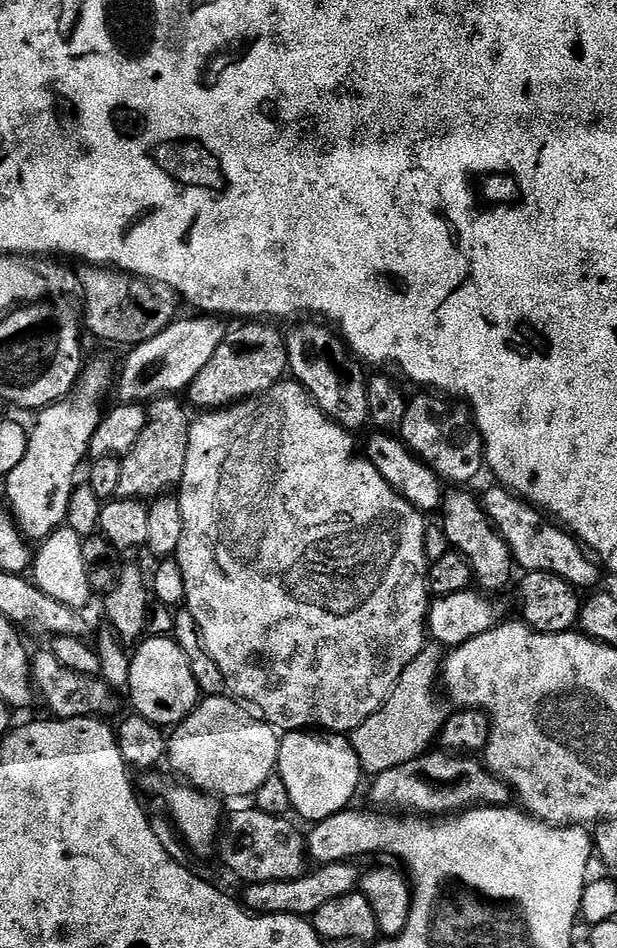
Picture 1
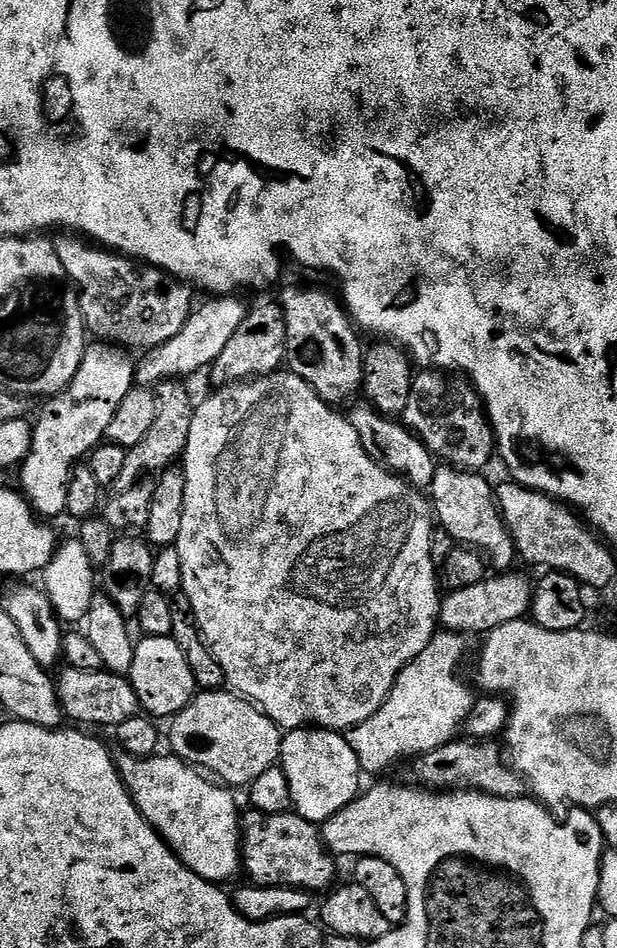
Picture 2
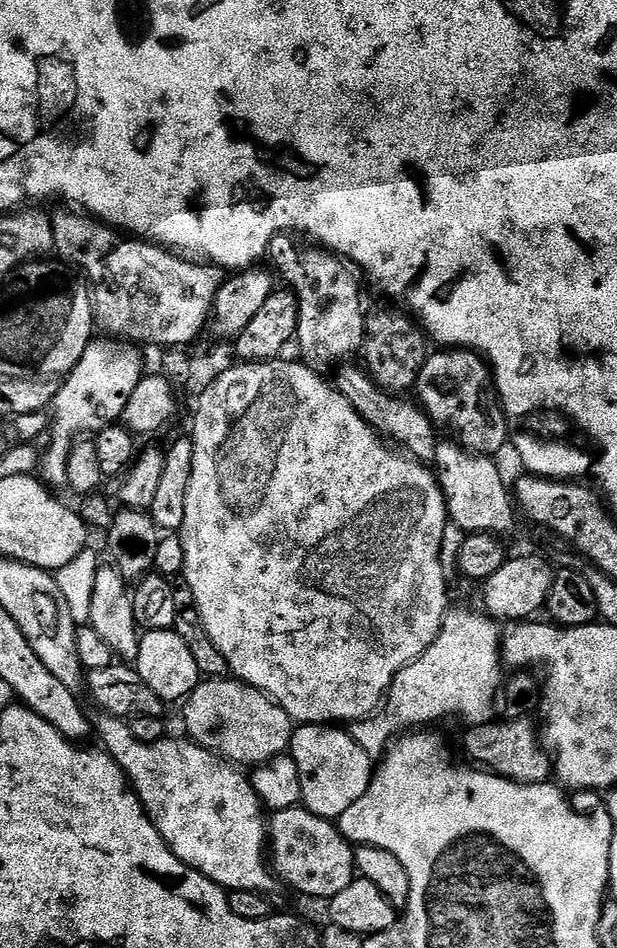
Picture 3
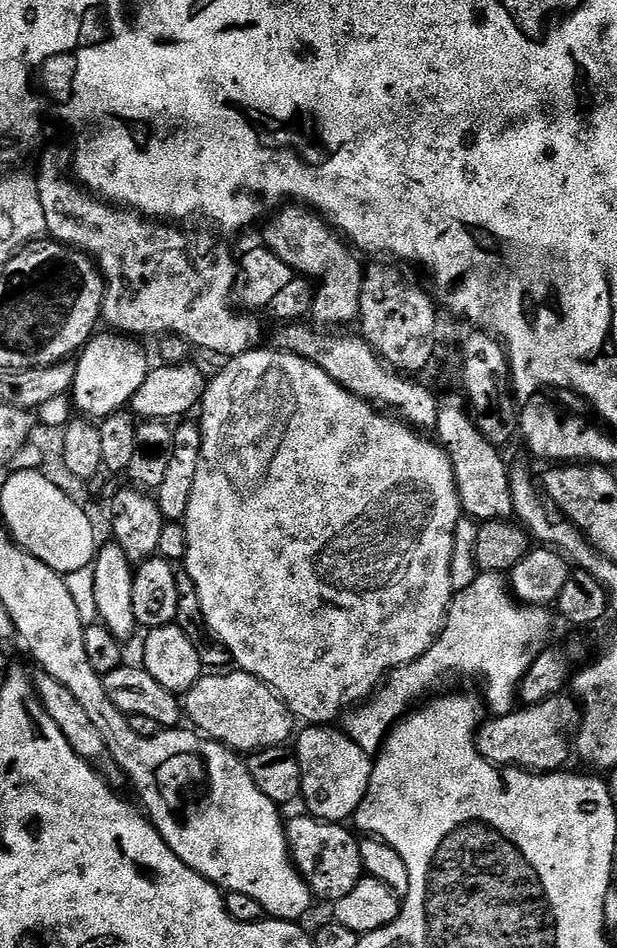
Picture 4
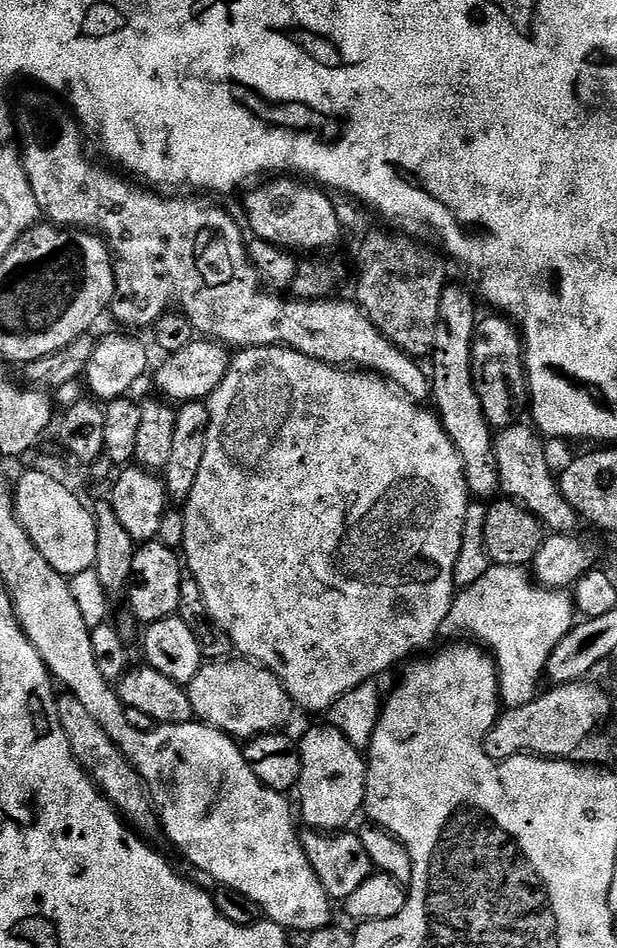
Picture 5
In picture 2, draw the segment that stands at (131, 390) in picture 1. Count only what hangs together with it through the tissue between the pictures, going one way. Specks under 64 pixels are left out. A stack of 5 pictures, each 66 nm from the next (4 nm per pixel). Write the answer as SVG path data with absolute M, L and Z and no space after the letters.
M233 294L230 296L217 296L208 298L204 305L197 307L189 316L186 326L181 332L176 334L170 342L166 342L162 346L153 348L143 353L144 361L141 359L136 366L136 384L140 386L158 386L163 380L178 380L181 378L189 378L195 372L211 369L215 360L225 349L226 344L237 333L238 328L242 326L243 320L248 316L249 309L244 308L244 304L240 301L239 295Z

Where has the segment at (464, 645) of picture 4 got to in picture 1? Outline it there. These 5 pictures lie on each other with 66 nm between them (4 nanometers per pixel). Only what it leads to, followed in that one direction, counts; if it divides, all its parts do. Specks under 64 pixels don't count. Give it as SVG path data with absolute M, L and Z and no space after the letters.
M429 643L418 658L402 670L402 678L398 678L388 701L350 733L354 754L358 754L361 769L367 775L369 772L369 777L374 778L386 770L394 770L394 766L402 766L402 762L425 755L437 743L446 723L446 711L436 697L445 659L441 646Z

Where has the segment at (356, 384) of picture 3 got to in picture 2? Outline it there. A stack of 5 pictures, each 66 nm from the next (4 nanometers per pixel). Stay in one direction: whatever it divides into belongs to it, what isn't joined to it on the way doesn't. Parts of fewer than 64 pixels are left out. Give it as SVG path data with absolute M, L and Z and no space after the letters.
M356 402L351 405L351 408L352 412L349 411L347 417L354 426L354 430L358 430L358 438L366 454L370 454L370 458L377 460L388 471L403 476L414 487L421 490L431 489L438 461L432 451L420 441L419 436L410 431L403 422L397 422L393 417L382 415L372 404Z

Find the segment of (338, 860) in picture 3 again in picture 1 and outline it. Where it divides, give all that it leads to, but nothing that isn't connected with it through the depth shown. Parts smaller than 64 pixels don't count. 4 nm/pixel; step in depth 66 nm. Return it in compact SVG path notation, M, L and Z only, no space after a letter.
M249 806L241 812L236 812L232 816L232 821L225 823L222 828L222 835L218 840L218 853L224 859L224 864L237 876L244 880L245 885L257 884L258 882L282 882L283 880L299 880L306 872L306 867L310 857L306 851L306 840L294 825L291 819L283 816L271 816L266 814L261 808Z

